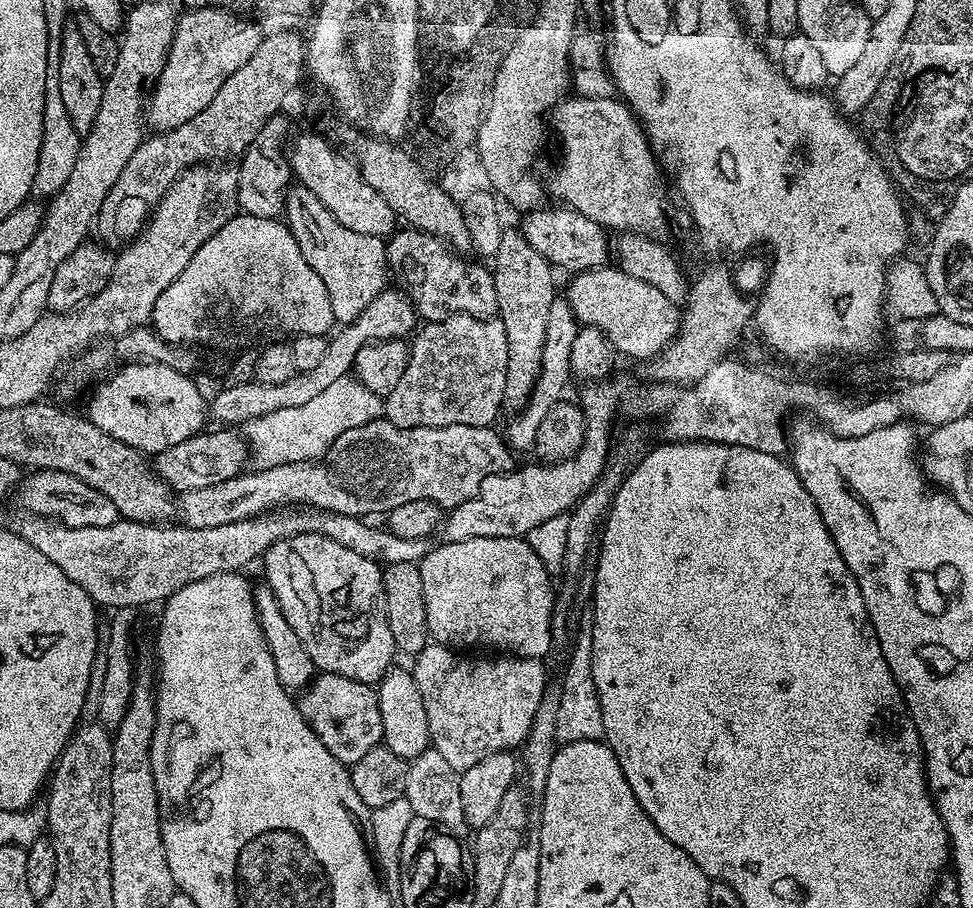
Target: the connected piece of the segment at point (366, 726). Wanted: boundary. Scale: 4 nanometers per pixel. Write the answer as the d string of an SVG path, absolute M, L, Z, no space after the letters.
M320 672L316 679L299 693L300 713L308 720L308 725L322 738L322 746L338 758L345 766L351 766L370 754L370 750L381 747L382 710L378 710L378 691L371 684L363 684L342 674Z

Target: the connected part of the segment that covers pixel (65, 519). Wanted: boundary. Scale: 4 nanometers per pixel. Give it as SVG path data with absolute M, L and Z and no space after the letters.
M36 470L25 475L15 489L14 497L21 509L33 512L35 516L44 516L47 520L59 520L66 526L110 526L121 519L120 511L94 486L86 486L78 478L58 470Z

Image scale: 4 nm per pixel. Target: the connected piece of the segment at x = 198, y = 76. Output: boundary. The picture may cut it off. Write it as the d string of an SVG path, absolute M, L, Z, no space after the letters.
M194 8L185 11L176 21L174 38L162 74L151 85L146 100L146 120L157 133L169 132L172 128L190 122L198 110L210 106L210 98L218 94L222 82L234 74L240 66L246 66L260 48L262 33L259 24L251 18L226 8Z

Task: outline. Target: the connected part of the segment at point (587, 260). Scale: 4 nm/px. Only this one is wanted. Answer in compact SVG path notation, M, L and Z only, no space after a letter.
M541 206L532 209L523 217L522 231L530 246L546 258L553 269L565 268L569 274L577 274L590 271L592 268L601 268L610 260L609 233L598 222L590 222L586 214L578 214L573 208L556 206L560 208L548 208Z

